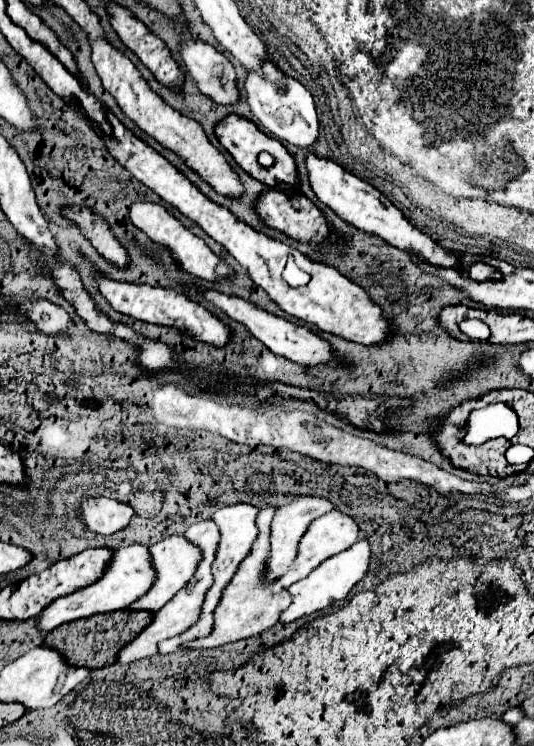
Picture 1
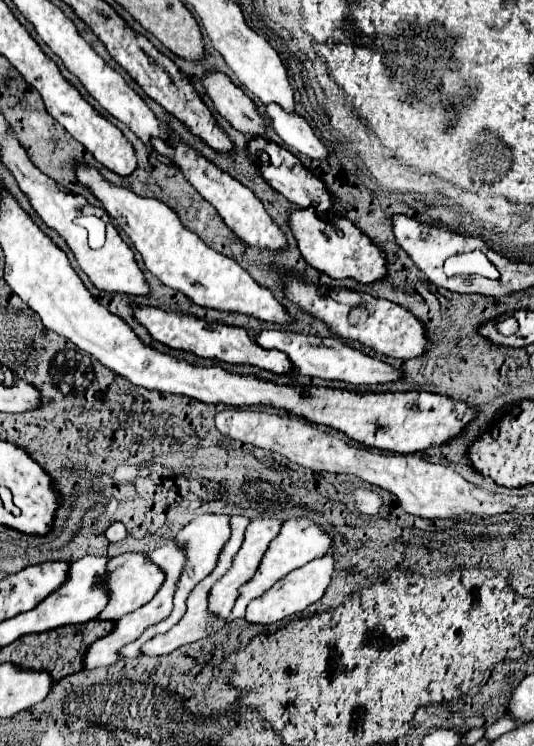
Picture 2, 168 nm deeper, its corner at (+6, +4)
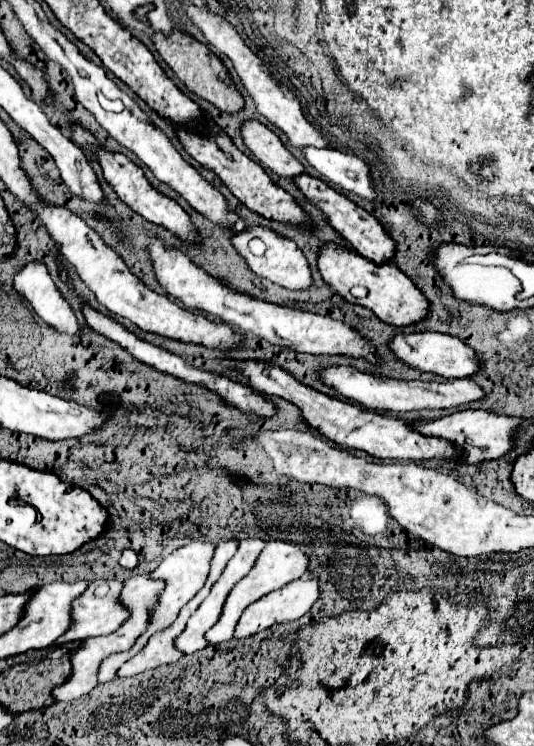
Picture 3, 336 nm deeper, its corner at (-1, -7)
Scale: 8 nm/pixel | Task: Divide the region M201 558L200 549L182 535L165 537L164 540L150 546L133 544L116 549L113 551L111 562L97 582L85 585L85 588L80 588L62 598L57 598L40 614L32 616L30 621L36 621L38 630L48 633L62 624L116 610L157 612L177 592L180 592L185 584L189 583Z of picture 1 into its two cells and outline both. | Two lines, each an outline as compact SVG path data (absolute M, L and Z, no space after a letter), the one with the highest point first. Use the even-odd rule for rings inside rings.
M172 535L165 537L164 540L157 541L148 547L149 556L152 560L154 571L156 571L156 581L153 581L152 587L143 596L140 596L133 605L128 607L133 611L157 612L181 591L185 584L189 583L189 579L196 572L197 565L200 564L202 558L200 549L196 545L191 544L182 535Z
M133 544L114 550L111 562L97 582L85 585L85 588L80 588L62 598L57 598L53 603L49 603L40 614L32 616L30 621L36 621L38 630L48 633L62 624L88 619L89 616L128 609L135 600L148 592L153 581L156 581L156 571L154 571L148 547L148 545Z

